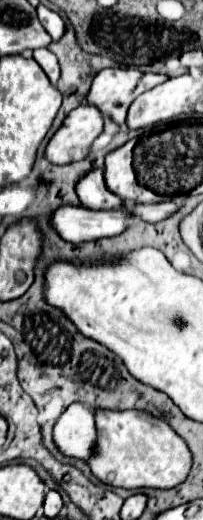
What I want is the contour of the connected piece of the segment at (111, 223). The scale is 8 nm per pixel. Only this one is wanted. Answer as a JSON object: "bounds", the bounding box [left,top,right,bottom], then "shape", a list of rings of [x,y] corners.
{"bounds":[52,206,132,244],"shape":[[[62,206],[52,216],[52,224],[58,234],[72,244],[118,236],[130,226],[130,222],[132,216],[124,216],[120,210],[96,212],[84,206]]]}

